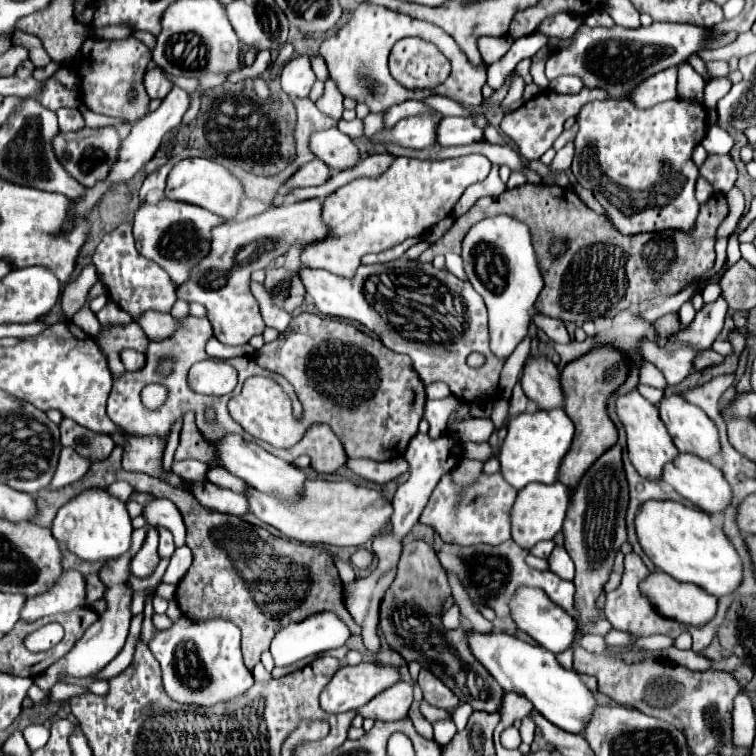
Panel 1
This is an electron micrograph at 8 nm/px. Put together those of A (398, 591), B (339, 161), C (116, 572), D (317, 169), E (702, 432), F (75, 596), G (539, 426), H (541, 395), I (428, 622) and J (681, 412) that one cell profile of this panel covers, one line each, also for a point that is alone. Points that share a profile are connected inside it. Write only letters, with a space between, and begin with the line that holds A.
A I
B
C
D
E J
F
G
H

